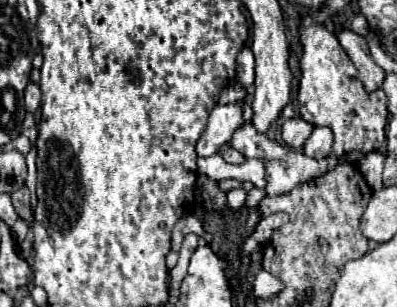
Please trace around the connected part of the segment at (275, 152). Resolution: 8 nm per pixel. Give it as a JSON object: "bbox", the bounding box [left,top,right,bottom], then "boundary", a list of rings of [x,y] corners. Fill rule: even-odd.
{"bbox":[232,123,344,197],"boundary":[[[246,123],[244,127],[240,127],[234,133],[232,147],[238,149],[244,157],[256,157],[256,159],[262,159],[264,161],[264,167],[266,167],[266,195],[270,195],[270,197],[286,195],[294,187],[298,187],[300,183],[310,181],[310,179],[316,179],[316,177],[328,173],[330,169],[334,169],[338,163],[344,161],[344,155],[328,155],[328,157],[322,157],[320,161],[318,159],[312,159],[312,157],[304,155],[302,151],[288,149],[286,145],[280,145],[280,143],[268,139],[264,133],[256,131],[250,123]]]}

